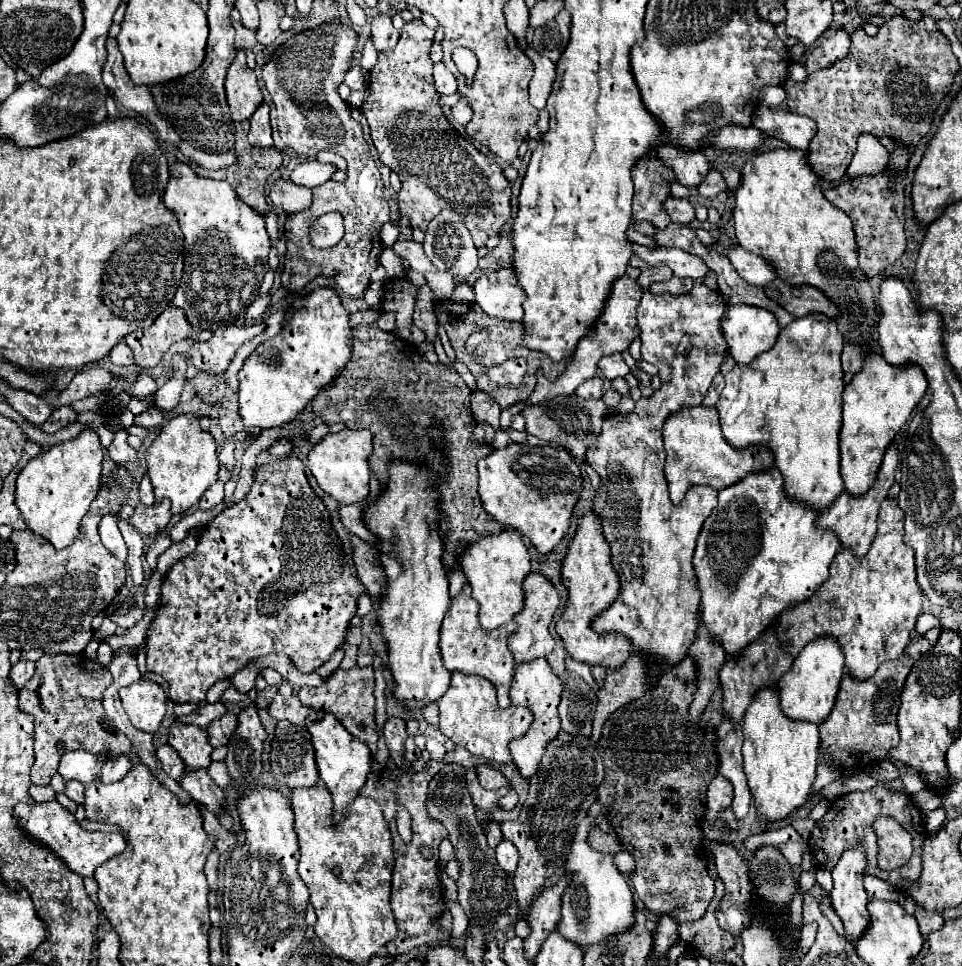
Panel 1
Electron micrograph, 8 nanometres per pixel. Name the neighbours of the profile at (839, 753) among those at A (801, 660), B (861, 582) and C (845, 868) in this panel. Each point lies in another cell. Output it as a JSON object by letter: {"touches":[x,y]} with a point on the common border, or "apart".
{"A":{"touches":[835,698]},"B":{"touches":[880,663]},"C":"apart"}

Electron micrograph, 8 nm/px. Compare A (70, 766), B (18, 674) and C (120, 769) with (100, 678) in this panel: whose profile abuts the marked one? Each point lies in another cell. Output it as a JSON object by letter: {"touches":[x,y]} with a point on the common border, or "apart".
{"A":{"touches":[79,749]},"B":{"touches":[30,677]},"C":{"touches":[116,756]}}

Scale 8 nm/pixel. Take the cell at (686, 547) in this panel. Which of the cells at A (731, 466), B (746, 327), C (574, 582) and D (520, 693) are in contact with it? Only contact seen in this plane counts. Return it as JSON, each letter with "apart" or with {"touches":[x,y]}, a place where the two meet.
{"A":{"touches":[664,461]},"B":{"touches":[722,331]},"C":{"touches":[619,588]},"D":"apart"}

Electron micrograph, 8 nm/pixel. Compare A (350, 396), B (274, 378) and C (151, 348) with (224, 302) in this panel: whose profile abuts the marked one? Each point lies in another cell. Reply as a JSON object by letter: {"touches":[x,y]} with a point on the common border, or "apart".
{"A":"apart","B":"apart","C":{"touches":[184,312]}}

